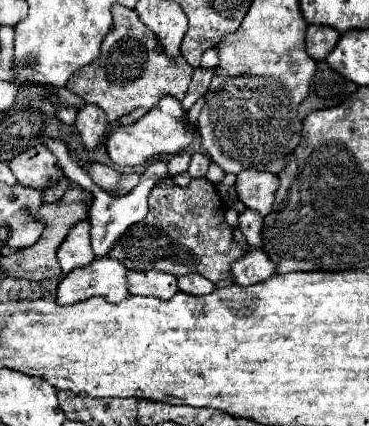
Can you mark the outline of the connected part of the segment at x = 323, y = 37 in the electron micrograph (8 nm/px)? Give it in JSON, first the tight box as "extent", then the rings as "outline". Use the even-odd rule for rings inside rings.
{"extent":[306,24,340,60],"outline":[[[310,24],[308,34],[306,34],[306,52],[314,60],[324,60],[328,56],[328,52],[336,46],[338,38],[340,38],[338,30],[330,28],[330,26]]]}

